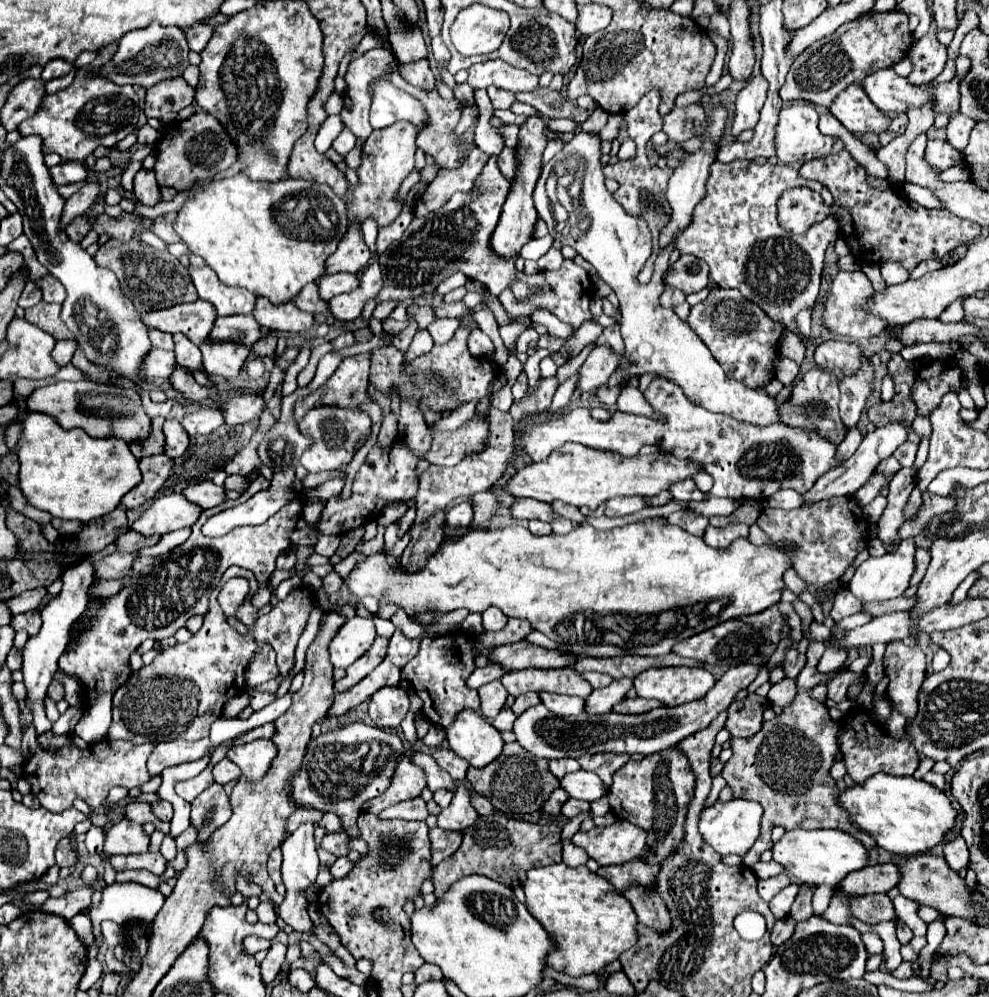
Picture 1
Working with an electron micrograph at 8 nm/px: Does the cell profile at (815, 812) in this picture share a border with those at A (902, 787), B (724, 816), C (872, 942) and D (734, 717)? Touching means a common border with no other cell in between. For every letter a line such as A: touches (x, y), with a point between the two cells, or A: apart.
A: touches (854, 824)
B: touches (760, 822)
C: apart
D: touches (748, 737)

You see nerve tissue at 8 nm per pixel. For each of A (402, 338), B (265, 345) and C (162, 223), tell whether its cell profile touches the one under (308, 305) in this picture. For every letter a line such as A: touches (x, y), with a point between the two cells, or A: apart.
A: apart
B: apart
C: apart

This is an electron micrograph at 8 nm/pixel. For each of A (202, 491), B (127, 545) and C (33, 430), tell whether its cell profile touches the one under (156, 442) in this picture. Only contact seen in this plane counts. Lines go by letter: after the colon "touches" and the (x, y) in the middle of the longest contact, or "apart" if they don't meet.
A: apart
B: apart
C: touches (133, 453)

